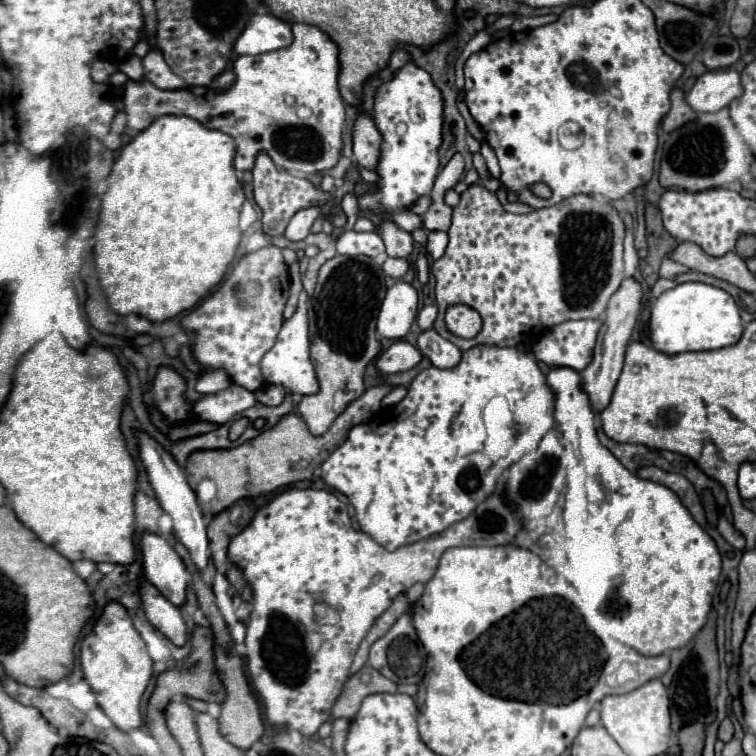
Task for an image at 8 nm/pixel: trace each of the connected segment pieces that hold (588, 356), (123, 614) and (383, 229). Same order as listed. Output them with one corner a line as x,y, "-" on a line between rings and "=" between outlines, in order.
565,321
551,327
535,345
533,355
547,367
583,371
593,359
593,347
601,321
=
111,601
103,609
99,621
81,643
79,659
85,681
93,687
99,707
113,721
113,725
121,731
139,729
143,723
141,697
153,677
153,661
147,653
145,641
133,627
131,617
121,603
=
385,219
385,221
381,221
381,225
377,229
379,229
379,235
385,243
385,251
389,257
407,257
413,251
411,233
403,231
393,221

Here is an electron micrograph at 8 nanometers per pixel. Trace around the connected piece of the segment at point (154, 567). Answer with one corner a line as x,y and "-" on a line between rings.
145,533
141,539
141,551
147,581
153,583
175,607
185,605
187,569
175,549
161,535

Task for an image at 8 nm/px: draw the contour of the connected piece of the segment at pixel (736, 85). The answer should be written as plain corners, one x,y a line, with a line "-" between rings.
727,67
721,71
707,71
697,77
693,89
687,95
687,103
697,113
713,113
721,107
727,107
733,99
741,95
743,87
739,81
739,71
735,67

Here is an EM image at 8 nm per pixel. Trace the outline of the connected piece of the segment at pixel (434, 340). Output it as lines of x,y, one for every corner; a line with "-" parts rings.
429,329
429,331
423,331
419,335
419,341
417,341
417,347
421,349
421,353
425,357
431,359
431,363
439,369
449,369
449,367
455,367
459,361
461,361
461,351
449,343
447,339
443,339
435,329

